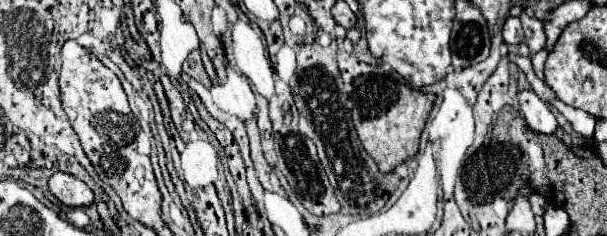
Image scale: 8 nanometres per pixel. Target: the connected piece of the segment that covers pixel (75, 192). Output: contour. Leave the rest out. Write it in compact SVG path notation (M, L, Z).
M55 171L49 177L49 191L69 207L87 207L93 203L93 191L81 179L63 171Z

